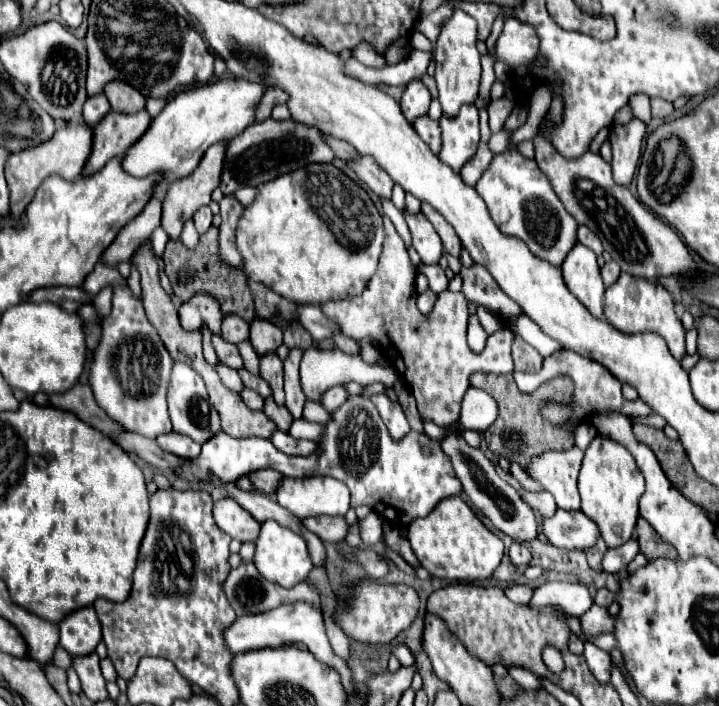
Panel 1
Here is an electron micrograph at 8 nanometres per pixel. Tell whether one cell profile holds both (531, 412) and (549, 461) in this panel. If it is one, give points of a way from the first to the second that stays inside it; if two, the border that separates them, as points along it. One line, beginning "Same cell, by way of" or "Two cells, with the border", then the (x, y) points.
Two cells, with the border (525, 471), (529, 466), (529, 461), (531, 461), (533, 457), (541, 456), (542, 454), (544, 454), (544, 452), (549, 451), (571, 450), (575, 445)

